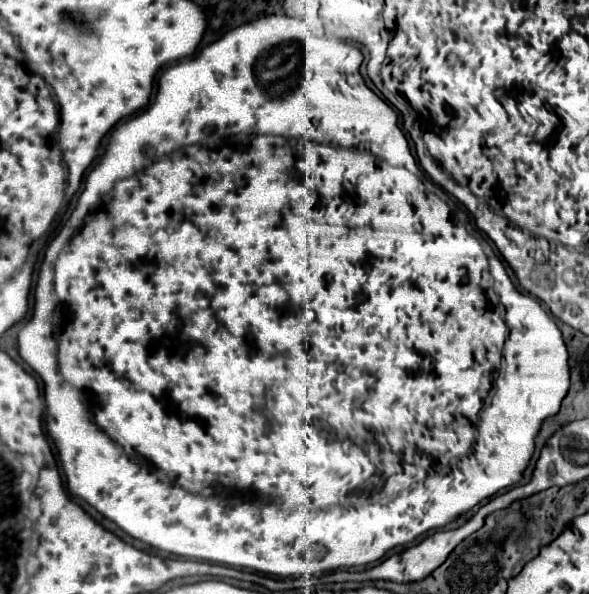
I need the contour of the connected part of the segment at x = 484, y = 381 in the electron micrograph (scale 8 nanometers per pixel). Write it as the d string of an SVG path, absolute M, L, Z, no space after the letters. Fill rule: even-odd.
M266 16L230 30L218 42L202 48L196 56L168 66L158 80L158 92L154 102L114 130L106 154L88 174L86 188L74 210L74 214L82 216L80 224L68 220L66 228L52 240L46 250L46 258L40 266L34 292L34 314L30 322L24 324L18 332L18 352L22 360L44 380L46 432L52 438L60 456L68 480L68 490L74 496L84 498L90 506L94 506L100 514L120 526L126 534L146 542L148 546L190 560L248 568L280 578L320 577L338 569L363 569L364 566L380 560L382 556L384 557L381 561L395 552L402 552L404 546L414 542L418 536L452 524L460 514L468 512L482 500L494 496L496 492L508 486L518 484L534 454L536 436L540 432L542 422L560 410L560 402L564 400L570 388L568 350L562 340L560 328L534 298L526 298L512 286L502 262L496 256L489 256L495 252L487 236L477 229L473 229L472 234L472 230L466 226L467 214L460 208L456 210L456 204L450 202L448 194L444 194L436 184L432 184L426 174L424 178L412 174L420 172L420 166L410 154L408 140L398 126L398 114L391 105L378 98L364 84L364 78L358 72L360 62L362 52L348 42L304 34L304 26L298 22L298 18ZM214 130L218 130L222 136L216 136L216 140L206 140ZM54 299L58 301L57 304L62 304L64 314L58 340L52 322L56 310ZM72 386L86 396L94 396L94 400L98 402L94 410L96 424L100 424L100 428L104 428L120 446L112 442L110 436L92 422L90 412L80 402L78 392ZM128 456L152 464L158 472L164 472L178 486L160 482L148 468L132 462ZM238 490L266 494L272 498L272 502L234 504L224 500L226 494L230 494L232 498L232 494L238 494ZM374 490L378 492L378 500L370 496L372 500L366 500L370 502L370 508L354 508L354 498L356 502L364 498L360 496L360 492Z

